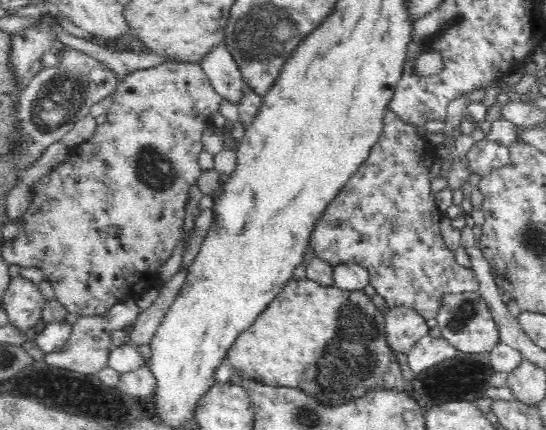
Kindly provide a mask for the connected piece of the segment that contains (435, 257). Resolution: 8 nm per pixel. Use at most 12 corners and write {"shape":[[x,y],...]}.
{"shape":[[388,109],[314,227],[384,313],[478,291],[440,234],[434,147]]}

